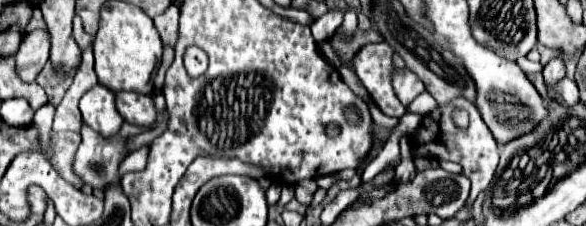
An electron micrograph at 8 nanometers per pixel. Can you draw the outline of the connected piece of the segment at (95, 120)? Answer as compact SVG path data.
M95 85L91 91L87 91L79 103L79 109L83 123L103 137L117 135L123 125L123 117L115 109L115 95L103 85Z

